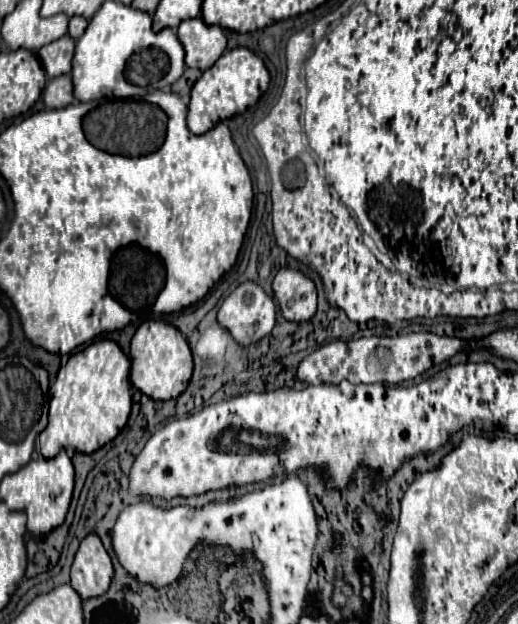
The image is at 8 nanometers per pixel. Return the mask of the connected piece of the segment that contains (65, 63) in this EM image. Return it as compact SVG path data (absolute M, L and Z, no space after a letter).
M63 35L61 39L41 47L37 57L49 77L59 77L71 71L73 51L75 51L75 41L69 35Z

